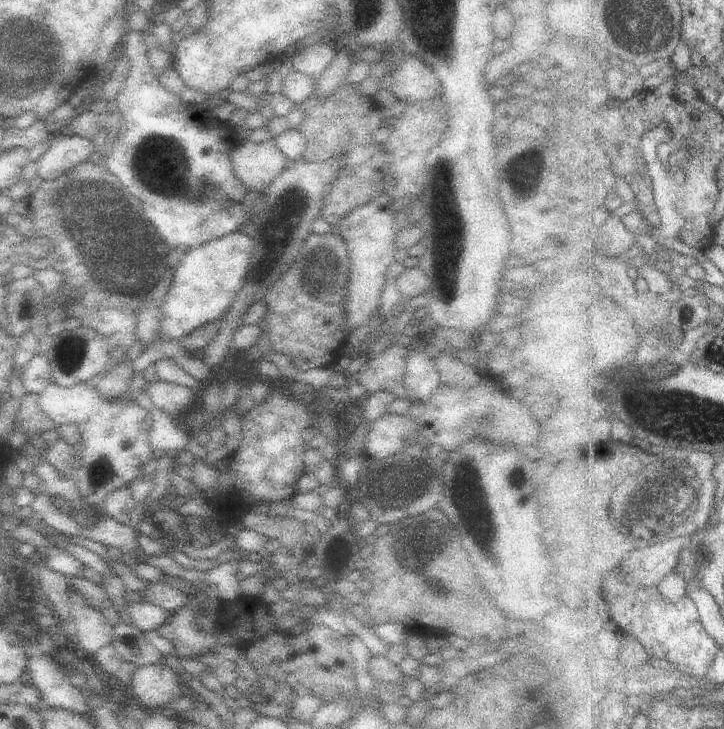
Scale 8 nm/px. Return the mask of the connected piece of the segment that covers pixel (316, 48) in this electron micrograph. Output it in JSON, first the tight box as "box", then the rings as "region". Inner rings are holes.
{"box":[290,39,335,81],"region":[[[331,39],[320,40],[295,52],[290,61],[293,64],[294,71],[311,76],[317,81],[326,67],[330,66],[335,54],[335,45]]]}

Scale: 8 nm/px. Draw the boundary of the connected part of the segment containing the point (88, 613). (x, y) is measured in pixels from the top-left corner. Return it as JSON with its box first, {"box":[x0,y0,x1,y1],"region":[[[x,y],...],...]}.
{"box":[69,586,114,659],"region":[[[69,586],[71,613],[77,624],[79,646],[91,654],[93,659],[97,652],[113,641],[114,627],[99,610],[88,603]]]}

